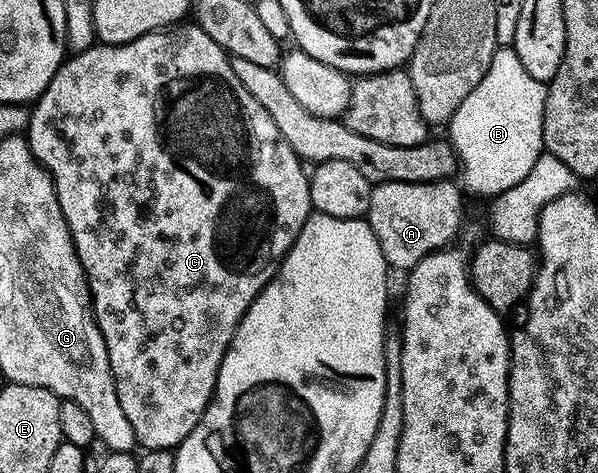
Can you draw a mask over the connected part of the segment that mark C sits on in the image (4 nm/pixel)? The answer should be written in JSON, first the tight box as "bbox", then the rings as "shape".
{"bbox":[28,24,312,451],"shape":[[[197,24],[186,25],[156,30],[128,44],[95,44],[71,53],[56,76],[52,76],[45,92],[33,103],[28,127],[30,150],[35,160],[50,173],[60,200],[60,210],[64,212],[64,220],[74,241],[76,256],[86,273],[90,305],[94,307],[94,319],[108,348],[110,371],[116,384],[116,396],[120,396],[120,408],[124,408],[124,416],[128,416],[128,424],[132,424],[134,441],[142,446],[143,451],[173,451],[192,428],[196,428],[214,394],[220,364],[240,320],[259,292],[274,279],[282,259],[312,213],[310,180],[303,159],[280,136],[276,124],[272,124],[272,116],[268,116],[268,112],[264,112],[264,108],[260,108],[256,99],[245,90],[244,84],[240,84],[236,72],[232,72],[230,55]]]}

